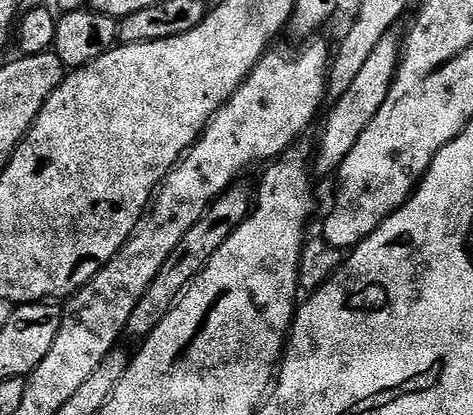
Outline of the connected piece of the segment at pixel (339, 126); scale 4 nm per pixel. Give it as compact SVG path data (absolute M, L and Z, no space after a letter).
M394 30L383 34L379 46L375 46L374 52L367 57L367 62L359 70L359 75L343 94L343 98L332 101L329 113L326 111L325 125L321 128L321 137L317 140L317 168L321 172L336 173L340 169L341 163L351 154L355 142L371 126L371 118L379 114L379 106L387 98L387 94L393 85L393 79L397 76L397 66L401 63L401 53L403 51L403 36L400 31Z

